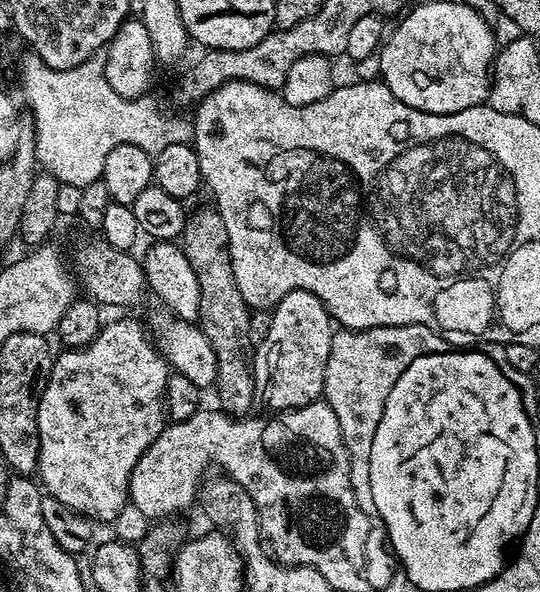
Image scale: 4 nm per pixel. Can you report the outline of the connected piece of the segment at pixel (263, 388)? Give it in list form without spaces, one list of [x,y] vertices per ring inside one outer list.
[[[292,292],[272,309],[273,321],[269,324],[269,333],[265,341],[260,341],[253,357],[253,373],[257,379],[256,403],[261,404],[269,414],[290,412],[308,404],[318,403],[325,390],[325,371],[327,370],[327,354],[331,354],[331,342],[335,331],[334,321],[325,304],[310,292]]]

